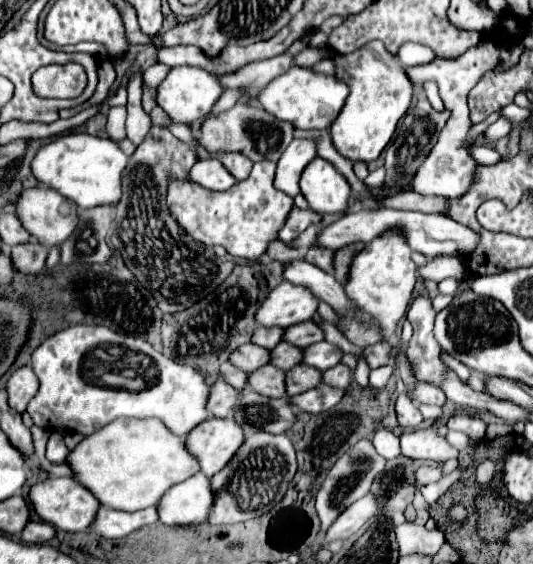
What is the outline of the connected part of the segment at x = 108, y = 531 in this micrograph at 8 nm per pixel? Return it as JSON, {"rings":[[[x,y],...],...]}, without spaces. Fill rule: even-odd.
{"rings":[[[100,506],[92,530],[104,538],[122,538],[152,522],[158,522],[156,508],[144,508],[140,512],[122,512]]]}

